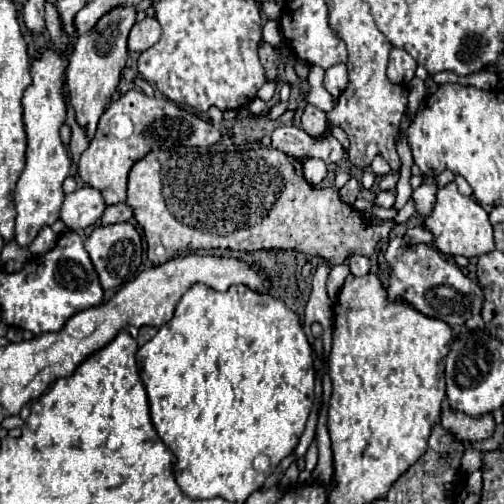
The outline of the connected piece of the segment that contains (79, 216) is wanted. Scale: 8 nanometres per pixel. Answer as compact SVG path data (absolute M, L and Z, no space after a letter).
M84 186L72 194L66 194L60 210L60 220L66 224L68 230L78 232L96 224L104 210L106 204L102 194L90 186Z

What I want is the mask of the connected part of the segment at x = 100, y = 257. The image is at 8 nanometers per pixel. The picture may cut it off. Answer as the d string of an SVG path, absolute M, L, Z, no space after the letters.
M128 222L124 224L112 224L112 226L100 226L96 228L90 238L84 242L84 248L98 272L98 280L104 290L118 288L132 280L138 272L138 266L142 262L142 240L136 228Z

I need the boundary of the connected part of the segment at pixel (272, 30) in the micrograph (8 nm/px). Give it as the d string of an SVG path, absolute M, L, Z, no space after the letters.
M268 20L268 22L264 24L264 40L266 40L270 46L276 46L276 44L282 40L278 22L274 22L274 20Z

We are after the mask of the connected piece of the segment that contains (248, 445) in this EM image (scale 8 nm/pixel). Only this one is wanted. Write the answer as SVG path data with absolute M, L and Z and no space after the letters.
M194 284L178 302L174 318L168 324L164 324L158 330L158 334L138 350L136 362L138 362L138 370L140 370L140 380L148 392L150 416L152 416L154 428L156 428L158 436L162 438L162 442L174 452L174 456L178 460L176 470L174 470L176 482L184 494L188 494L190 498L198 498L198 500L222 496L230 502L246 502L246 498L252 492L260 490L264 486L264 480L266 480L266 474L258 474L252 468L252 460L258 454L266 454L272 460L272 468L276 468L280 464L280 460L286 458L296 448L296 444L304 432L304 424L308 420L308 414L314 406L314 374L316 374L314 372L314 358L312 358L312 348L310 348L308 338L302 330L298 314L292 312L280 298L256 292L244 284L232 286L226 292L216 292L214 288L206 288L206 284Z

